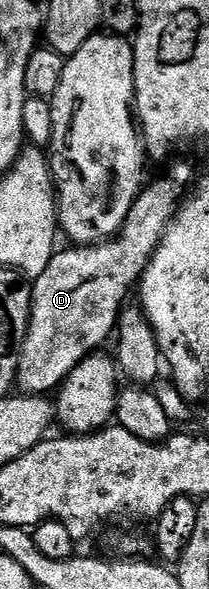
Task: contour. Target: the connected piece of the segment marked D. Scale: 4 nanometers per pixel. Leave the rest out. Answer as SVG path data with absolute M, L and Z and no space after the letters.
M183 163L177 164L171 171L173 179L165 177L142 188L135 203L128 212L127 219L120 232L108 241L94 245L70 246L54 252L47 271L32 282L33 298L31 299L31 315L25 342L21 348L21 358L17 368L16 388L25 395L49 395L60 386L65 376L86 357L90 356L105 340L114 336L122 316L121 304L129 293L129 288L136 286L141 280L146 266L149 265L154 251L161 242L170 223L176 218L181 198L184 196L183 185L190 184L193 174Z

